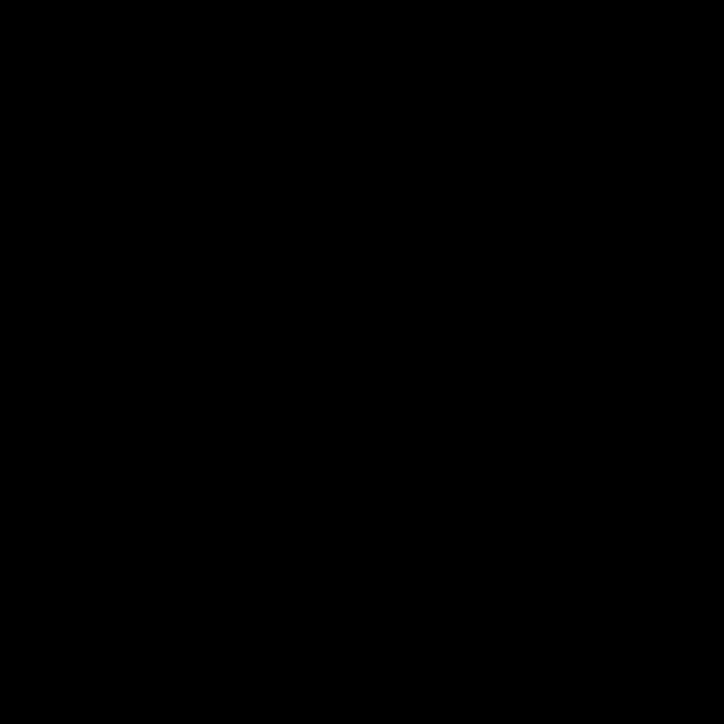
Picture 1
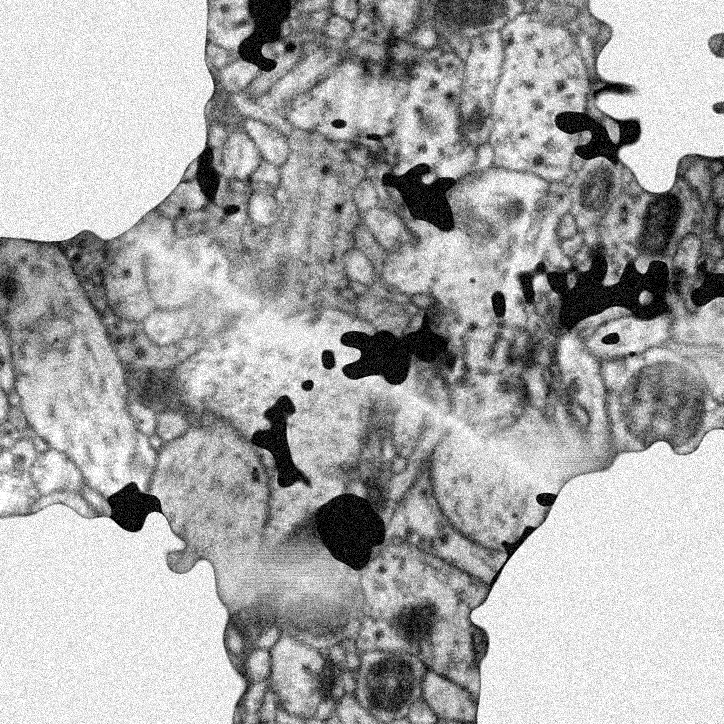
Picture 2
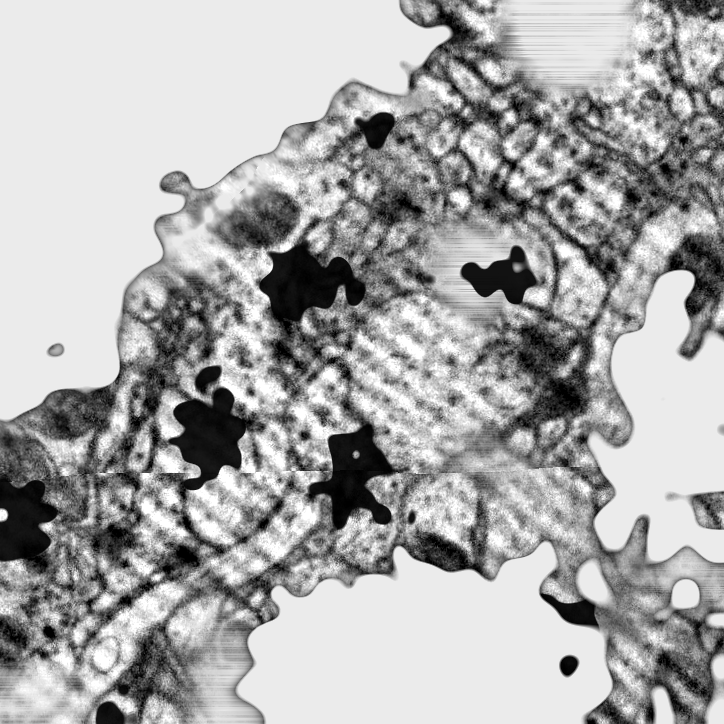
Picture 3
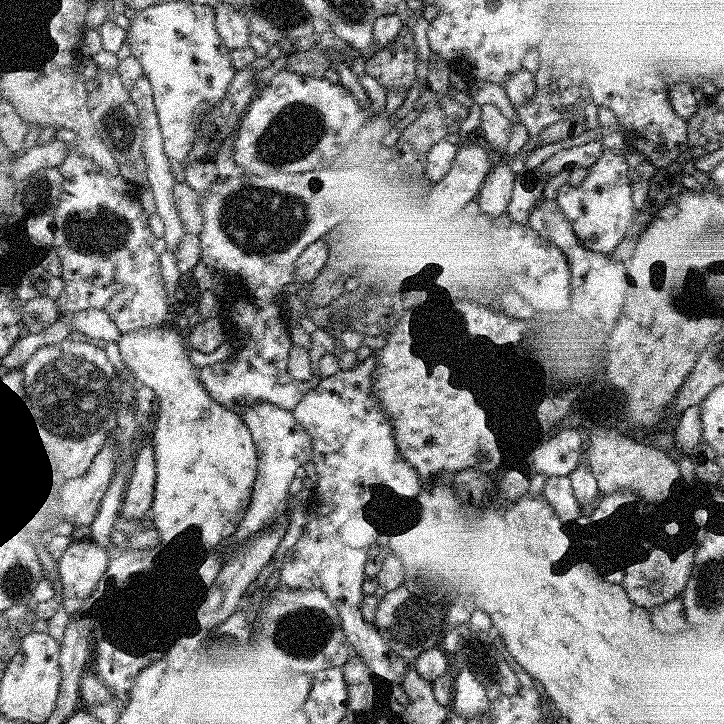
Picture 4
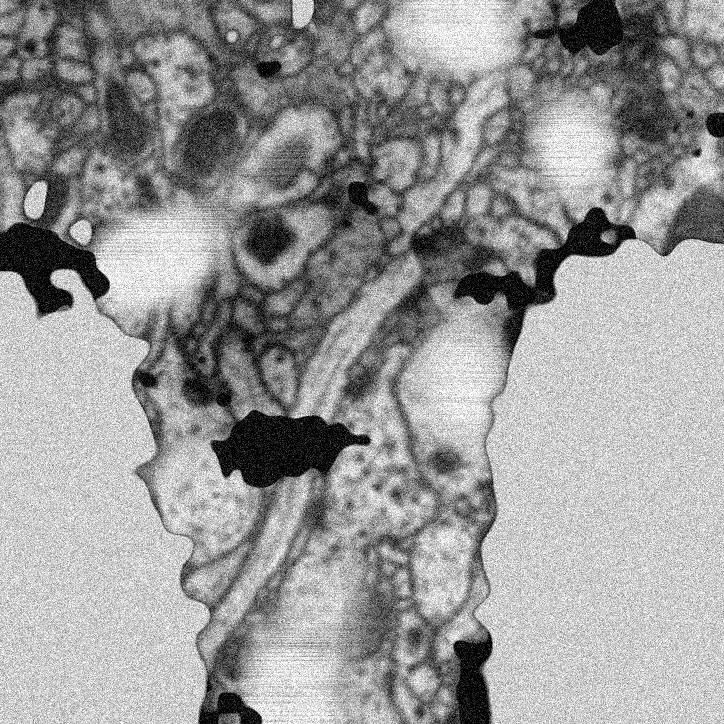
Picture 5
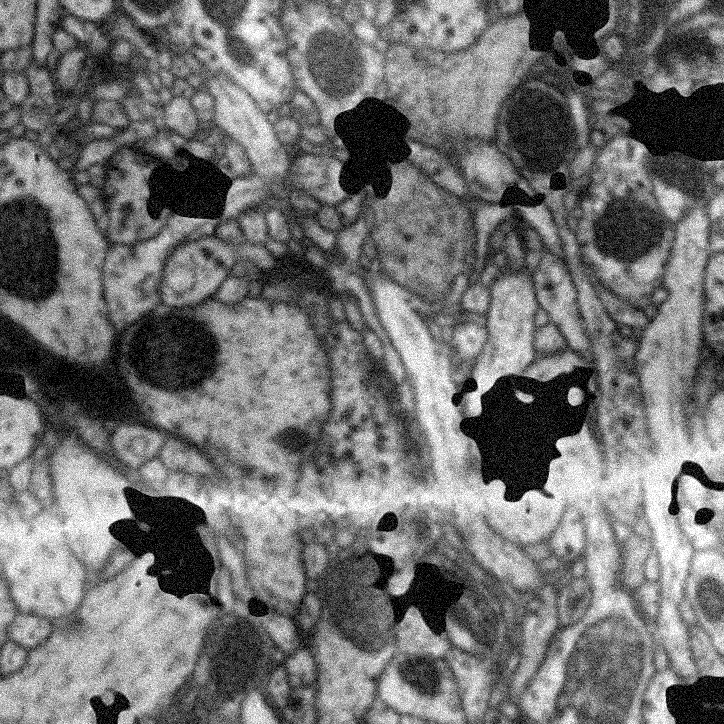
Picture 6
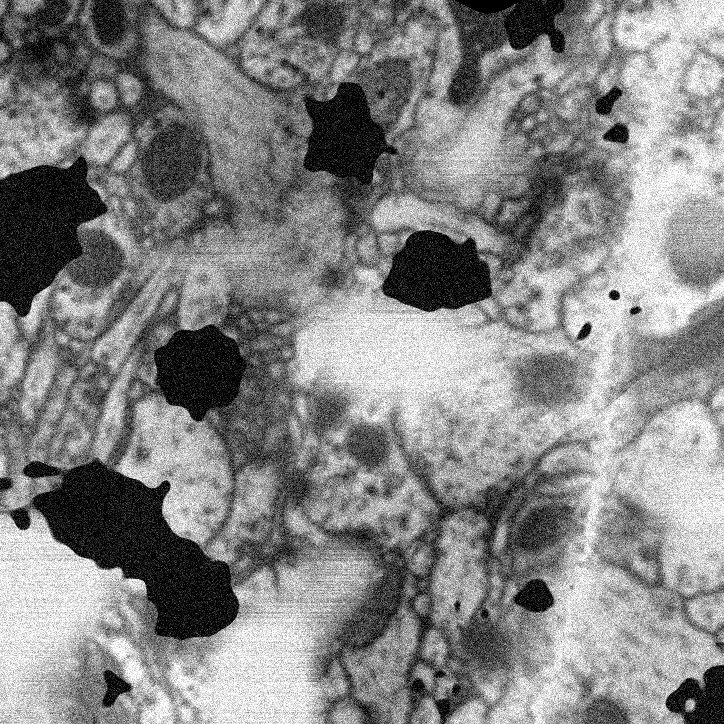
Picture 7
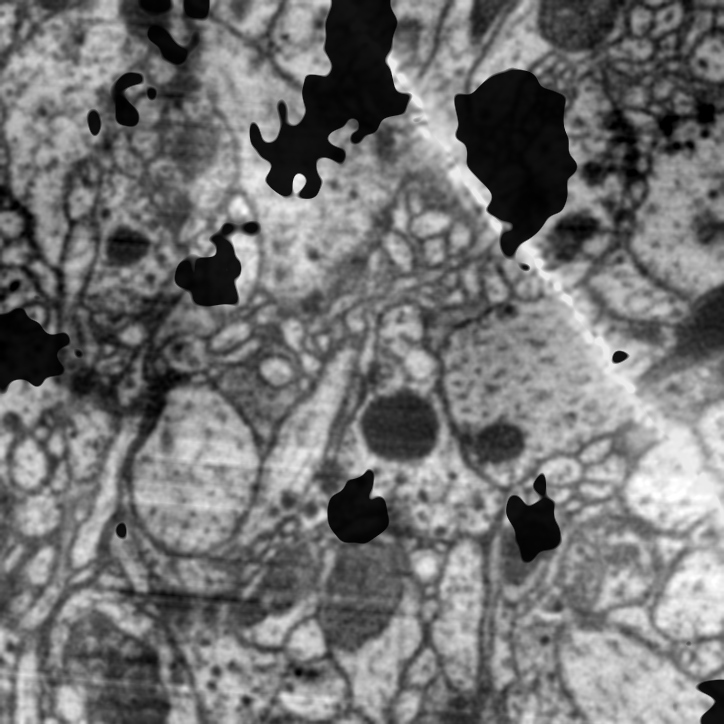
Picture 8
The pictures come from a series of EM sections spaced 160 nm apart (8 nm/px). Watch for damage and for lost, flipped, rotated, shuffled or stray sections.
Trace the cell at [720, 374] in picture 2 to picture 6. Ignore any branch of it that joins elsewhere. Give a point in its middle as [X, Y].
[723, 416]

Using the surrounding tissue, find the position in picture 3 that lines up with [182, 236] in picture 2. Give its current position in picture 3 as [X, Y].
[538, 221]

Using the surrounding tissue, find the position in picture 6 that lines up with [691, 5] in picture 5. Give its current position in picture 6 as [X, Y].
[36, 22]

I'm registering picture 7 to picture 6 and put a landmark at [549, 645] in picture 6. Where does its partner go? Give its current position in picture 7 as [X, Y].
[143, 671]

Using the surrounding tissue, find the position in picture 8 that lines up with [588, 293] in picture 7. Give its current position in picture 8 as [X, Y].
[598, 254]

